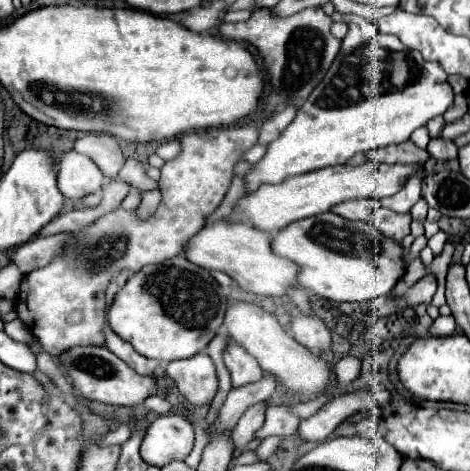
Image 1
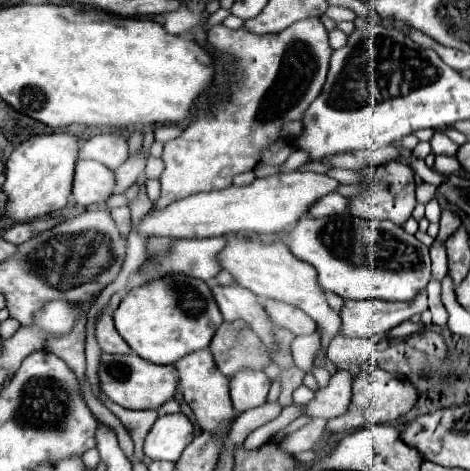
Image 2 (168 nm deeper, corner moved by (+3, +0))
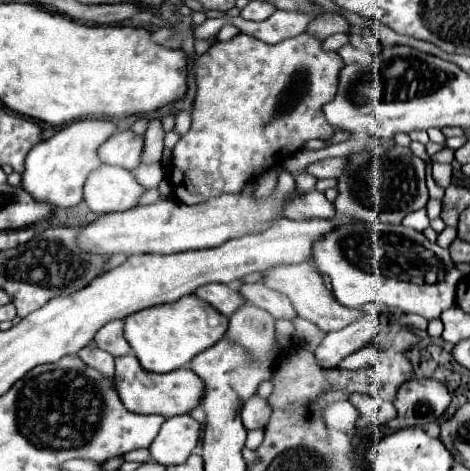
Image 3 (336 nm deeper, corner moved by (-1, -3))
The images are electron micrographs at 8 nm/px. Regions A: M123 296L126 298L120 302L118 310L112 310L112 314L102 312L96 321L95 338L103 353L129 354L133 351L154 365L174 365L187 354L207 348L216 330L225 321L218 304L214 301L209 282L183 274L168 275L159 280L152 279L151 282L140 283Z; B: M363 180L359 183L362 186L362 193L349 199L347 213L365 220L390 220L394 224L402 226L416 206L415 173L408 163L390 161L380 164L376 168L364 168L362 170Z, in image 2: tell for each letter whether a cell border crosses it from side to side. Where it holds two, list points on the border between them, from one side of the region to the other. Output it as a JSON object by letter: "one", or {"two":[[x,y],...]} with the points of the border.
{"A":{"two":[[112,312],[115,329],[131,350]]},"B":"one"}

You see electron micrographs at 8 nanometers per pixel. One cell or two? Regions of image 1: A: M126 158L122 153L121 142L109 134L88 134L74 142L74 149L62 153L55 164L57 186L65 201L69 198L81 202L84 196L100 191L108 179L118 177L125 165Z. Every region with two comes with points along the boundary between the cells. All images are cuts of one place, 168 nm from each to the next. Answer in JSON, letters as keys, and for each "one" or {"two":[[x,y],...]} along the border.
{"A":{"two":[[73,149],[86,155],[107,179]]}}

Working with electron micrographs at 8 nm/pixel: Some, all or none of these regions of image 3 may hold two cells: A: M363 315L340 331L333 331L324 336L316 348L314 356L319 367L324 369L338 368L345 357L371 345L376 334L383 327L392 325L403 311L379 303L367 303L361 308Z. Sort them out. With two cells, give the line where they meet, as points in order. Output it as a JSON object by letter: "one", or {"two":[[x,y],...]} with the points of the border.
{"A":"one"}

